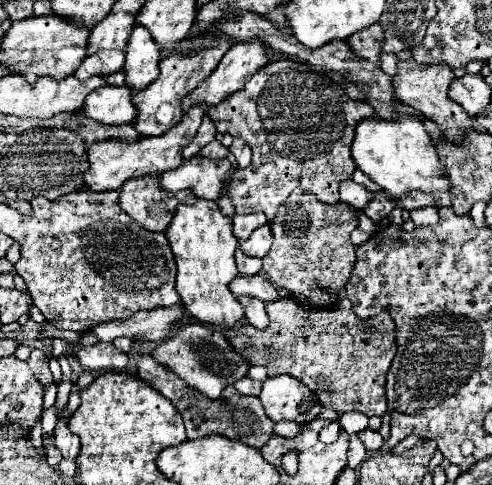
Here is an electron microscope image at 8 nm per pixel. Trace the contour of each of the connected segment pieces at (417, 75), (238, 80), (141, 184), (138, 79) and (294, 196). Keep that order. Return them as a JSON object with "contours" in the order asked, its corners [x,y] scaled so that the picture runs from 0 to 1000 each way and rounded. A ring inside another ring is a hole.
{"contours":[[[[813,126],[809,130],[809,151],[797,159],[797,179],[801,179],[805,204],[813,212],[825,212],[825,216],[841,221],[846,229],[854,229],[858,237],[866,237],[870,245],[890,249],[898,274],[915,291],[935,291],[943,270],[959,262],[959,245],[927,208],[919,208],[911,200],[911,175],[915,175],[919,163],[923,163],[923,151],[907,130],[850,134],[841,126]]],[[[512,80],[512,85],[500,85],[500,89],[476,89],[459,109],[455,118],[447,122],[443,138],[386,192],[378,196],[378,204],[370,204],[370,225],[382,229],[398,208],[415,208],[419,216],[443,216],[451,204],[459,204],[463,196],[472,196],[476,188],[492,184],[496,171],[524,146],[533,142],[541,130],[545,130],[545,97],[528,85],[528,80]]],[[[289,365],[289,369],[260,369],[248,381],[244,427],[289,468],[301,476],[337,476],[358,427],[370,419],[354,398],[337,398],[325,390],[317,365]]],[[[272,56],[256,93],[256,171],[272,188],[285,188],[297,179],[297,171],[309,171],[325,155],[325,118],[329,105],[321,105],[321,89],[305,80],[297,56]]],[[[606,386],[565,431],[565,443],[549,468],[557,501],[533,534],[533,563],[553,584],[565,579],[565,592],[589,604],[614,604],[630,621],[646,625],[659,625],[667,612],[695,600],[724,538],[724,518],[711,497],[711,480],[724,472],[724,443],[711,423],[650,419],[630,396]]]]}

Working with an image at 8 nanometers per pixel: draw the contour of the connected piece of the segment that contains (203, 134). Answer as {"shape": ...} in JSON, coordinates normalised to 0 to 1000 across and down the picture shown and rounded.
{"shape":[[[415,237],[411,258],[407,258],[407,266],[402,266],[402,278],[398,278],[398,282],[370,307],[370,320],[374,320],[378,328],[386,328],[386,324],[398,320],[419,295],[435,291],[435,282],[439,282],[439,262],[435,262],[431,245],[427,245],[423,237]]]}

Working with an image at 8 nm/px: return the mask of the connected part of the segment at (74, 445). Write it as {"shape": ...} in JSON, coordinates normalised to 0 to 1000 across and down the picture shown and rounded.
{"shape":[[[118,864],[114,885],[110,885],[110,918],[126,934],[130,946],[150,951],[163,934],[163,905],[154,897],[146,897],[146,889],[138,885],[138,876],[126,864]]]}

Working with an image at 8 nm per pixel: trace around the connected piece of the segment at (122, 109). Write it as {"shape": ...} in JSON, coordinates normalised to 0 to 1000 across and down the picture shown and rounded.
{"shape":[[[211,175],[175,200],[167,233],[211,258],[272,254],[276,221],[268,212],[268,184],[252,175]]]}

